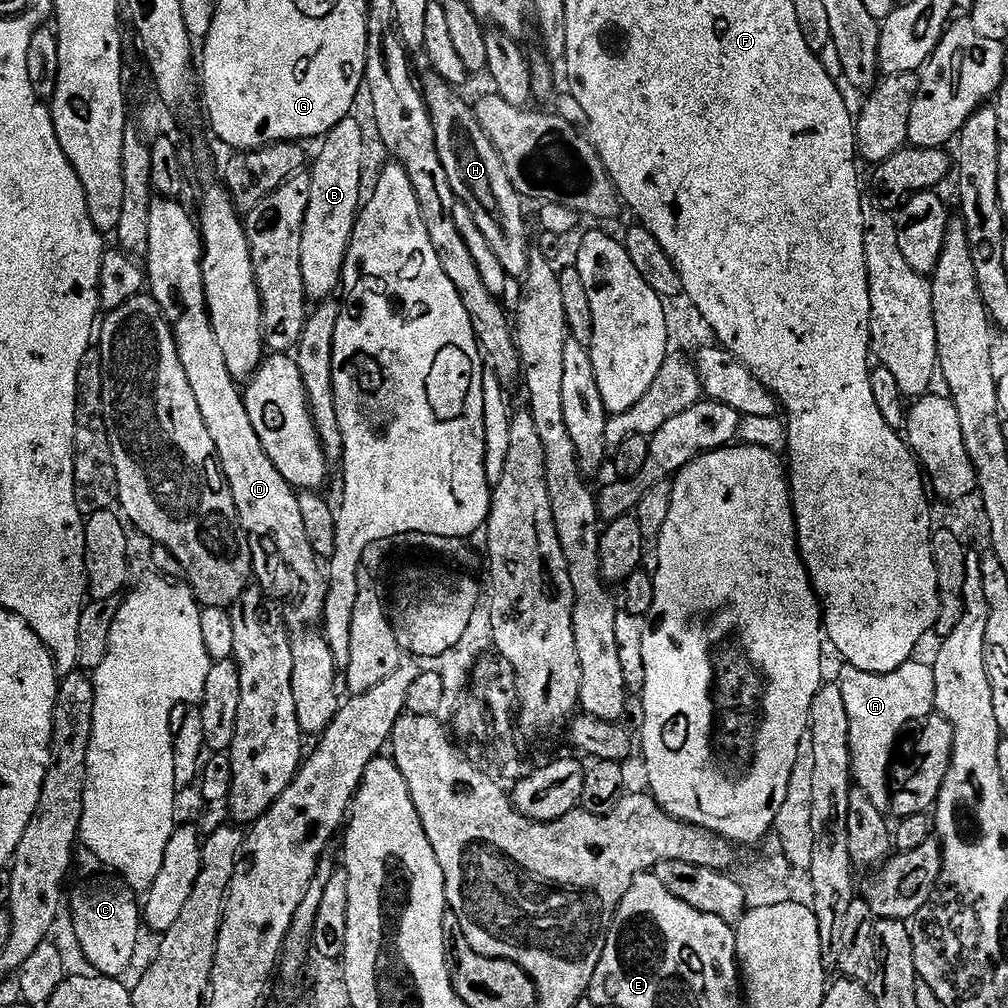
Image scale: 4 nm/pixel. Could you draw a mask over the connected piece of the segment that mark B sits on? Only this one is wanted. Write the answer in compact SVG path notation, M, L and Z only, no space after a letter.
M350 115L323 137L320 153L310 167L310 206L302 230L302 282L309 301L324 300L339 289L344 259L357 215L362 207L360 179L364 176L364 128Z

